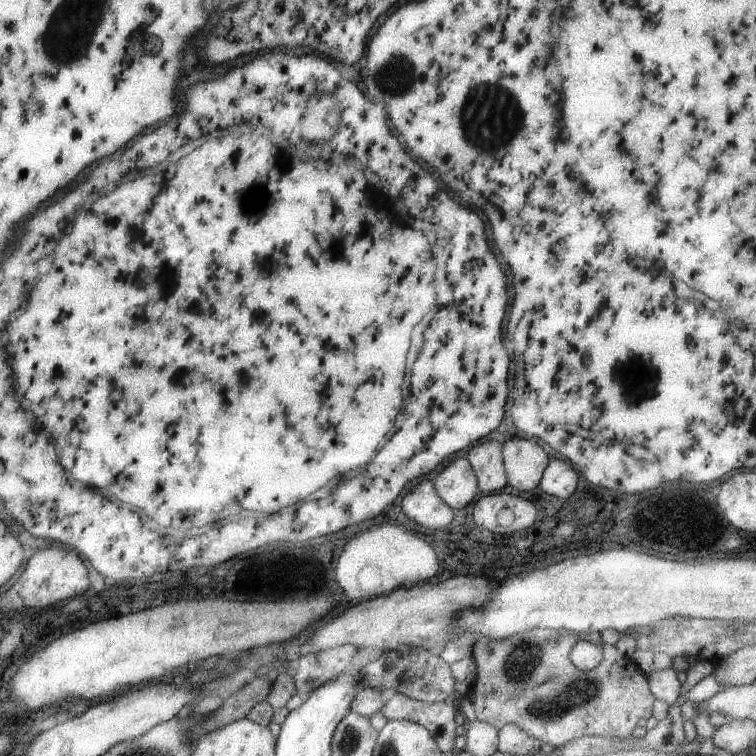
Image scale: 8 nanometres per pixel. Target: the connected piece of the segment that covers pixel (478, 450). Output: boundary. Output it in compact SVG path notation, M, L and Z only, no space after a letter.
M482 442L468 452L472 469L479 476L481 492L496 493L507 485L507 475L503 461L503 444Z

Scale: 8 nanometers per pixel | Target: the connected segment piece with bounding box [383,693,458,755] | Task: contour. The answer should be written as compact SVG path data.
M397 693L384 708L383 715L389 720L408 720L422 724L435 734L439 748L452 755L454 750L454 736L456 736L456 704L442 702L426 703L412 699L403 693Z

